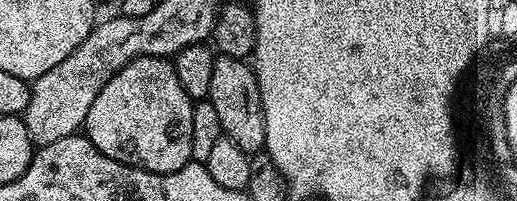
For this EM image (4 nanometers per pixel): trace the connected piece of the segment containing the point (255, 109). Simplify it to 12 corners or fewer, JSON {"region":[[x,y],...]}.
{"region":[[215,56],[208,100],[223,134],[265,150],[254,66]]}

